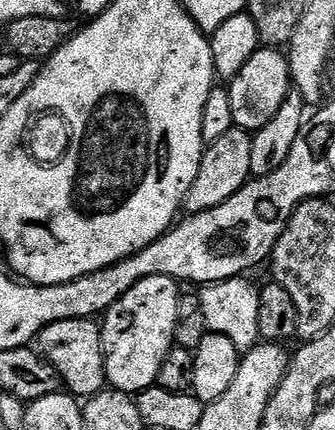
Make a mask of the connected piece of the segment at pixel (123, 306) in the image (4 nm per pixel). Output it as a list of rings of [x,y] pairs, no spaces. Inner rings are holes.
[[[165,275],[141,279],[113,307],[102,314],[105,371],[110,388],[137,395],[159,380],[161,365],[169,351],[176,348],[175,332],[179,318],[180,282]]]

